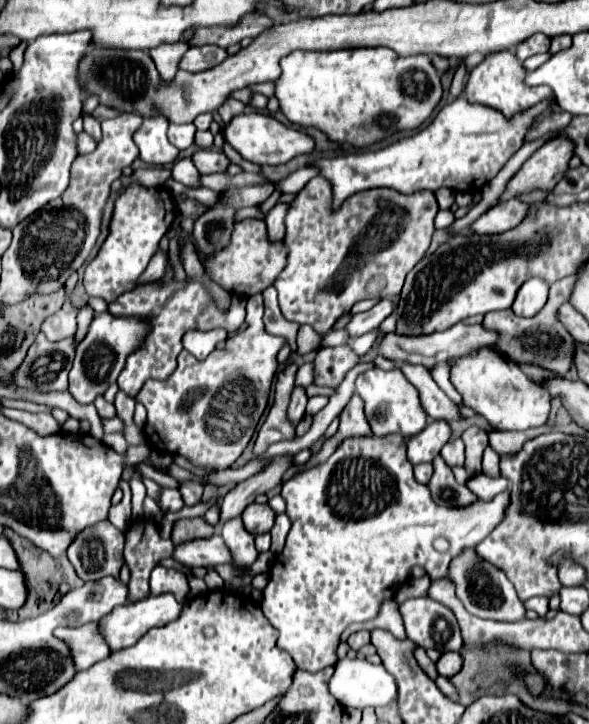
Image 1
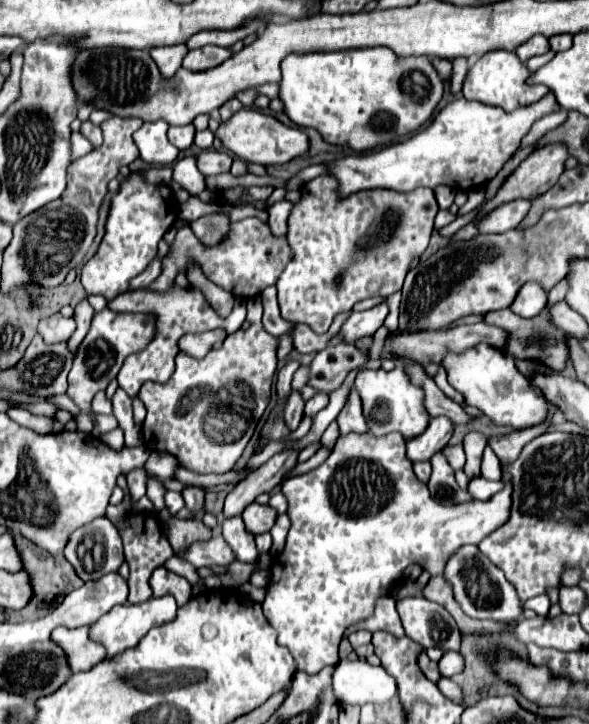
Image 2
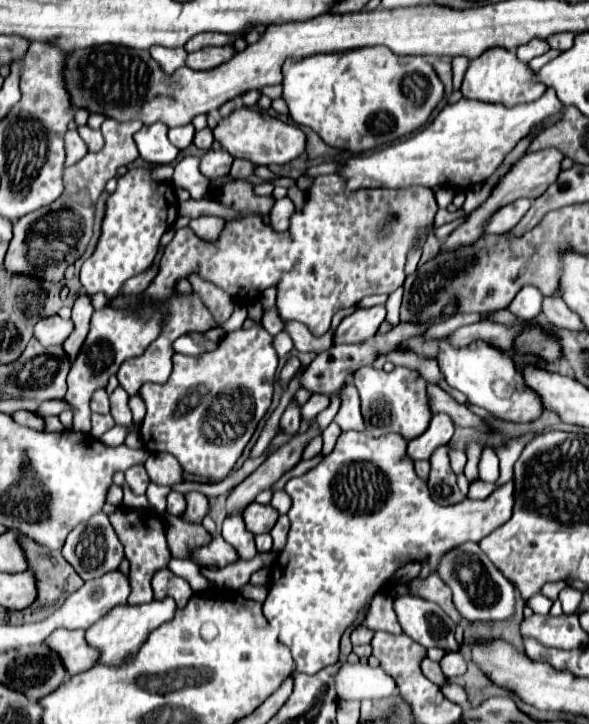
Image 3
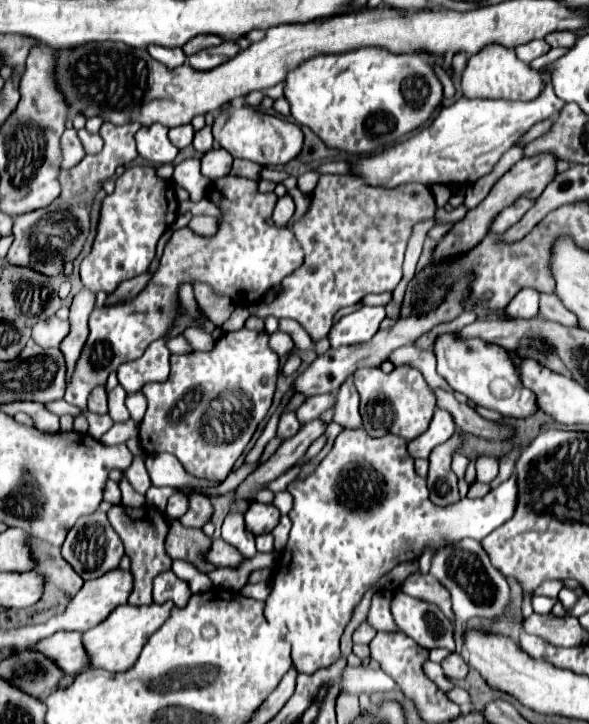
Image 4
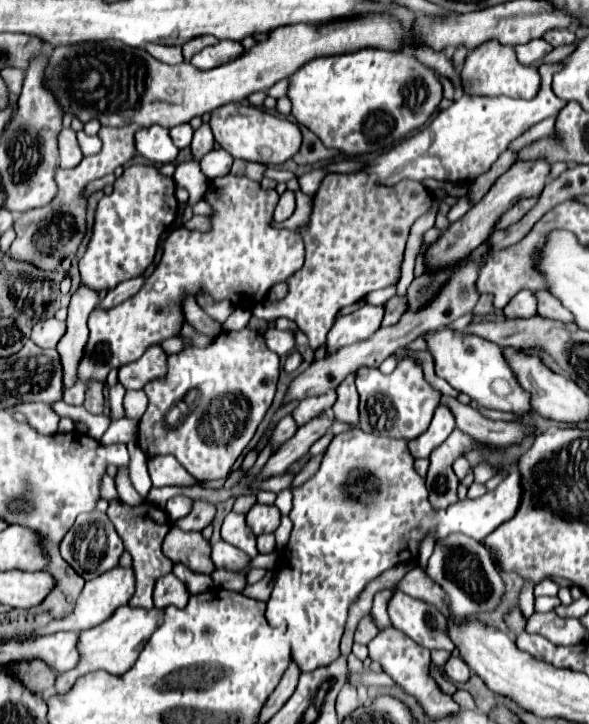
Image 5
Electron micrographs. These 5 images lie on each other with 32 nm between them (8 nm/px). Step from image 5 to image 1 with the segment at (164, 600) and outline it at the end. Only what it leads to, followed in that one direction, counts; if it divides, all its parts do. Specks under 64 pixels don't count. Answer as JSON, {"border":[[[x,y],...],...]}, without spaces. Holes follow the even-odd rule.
{"border":[[[156,566],[152,570],[150,576],[150,590],[152,594],[160,596],[164,592],[172,592],[176,596],[176,600],[186,602],[188,594],[190,594],[190,586],[188,586],[188,578],[182,572],[176,570],[168,570],[164,566]]]}

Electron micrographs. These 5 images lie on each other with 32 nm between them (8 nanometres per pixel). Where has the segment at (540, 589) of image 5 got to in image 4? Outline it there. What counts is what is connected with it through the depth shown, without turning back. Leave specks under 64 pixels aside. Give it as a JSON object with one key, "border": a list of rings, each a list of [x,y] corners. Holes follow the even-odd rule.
{"border":[[[546,580],[546,582],[542,582],[540,588],[536,588],[534,594],[542,594],[542,596],[552,596],[552,598],[556,598],[558,592],[560,592],[560,588],[562,588],[562,584],[560,584],[558,580]]]}

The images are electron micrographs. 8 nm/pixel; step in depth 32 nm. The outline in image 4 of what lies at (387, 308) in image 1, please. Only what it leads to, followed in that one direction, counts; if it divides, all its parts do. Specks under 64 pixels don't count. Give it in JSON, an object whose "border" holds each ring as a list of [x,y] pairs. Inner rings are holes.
{"border":[[[362,306],[360,310],[340,318],[328,334],[330,348],[370,340],[380,328],[380,322],[384,320],[384,316],[386,316],[384,306]]]}

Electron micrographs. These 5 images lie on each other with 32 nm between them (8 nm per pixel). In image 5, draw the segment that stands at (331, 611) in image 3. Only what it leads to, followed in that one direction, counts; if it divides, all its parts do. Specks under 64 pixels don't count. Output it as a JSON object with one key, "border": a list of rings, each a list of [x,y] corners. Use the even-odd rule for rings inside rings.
{"border":[[[352,428],[334,436],[318,472],[306,484],[292,490],[294,506],[290,512],[290,520],[294,522],[294,528],[266,608],[266,618],[270,624],[286,624],[286,634],[292,644],[292,658],[296,660],[300,670],[310,672],[334,662],[340,656],[340,638],[350,604],[380,572],[390,570],[402,558],[404,562],[408,562],[418,556],[418,542],[426,532],[434,530],[436,538],[460,532],[474,540],[484,540],[488,532],[494,532],[496,526],[512,518],[522,500],[520,480],[520,472],[512,470],[496,490],[486,492],[476,500],[466,498],[446,510],[434,512],[428,502],[424,478],[416,474],[414,458],[408,452],[404,440],[378,438],[362,432],[360,428]]]}

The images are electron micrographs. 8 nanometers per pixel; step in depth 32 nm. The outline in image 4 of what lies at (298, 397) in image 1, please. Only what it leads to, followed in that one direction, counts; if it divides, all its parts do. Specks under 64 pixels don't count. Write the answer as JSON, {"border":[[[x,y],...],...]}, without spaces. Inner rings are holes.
{"border":[[[286,412],[280,422],[278,422],[278,430],[276,430],[276,436],[282,438],[282,440],[288,440],[290,436],[294,436],[296,432],[300,430],[300,424],[296,420],[296,414],[294,412]]]}

